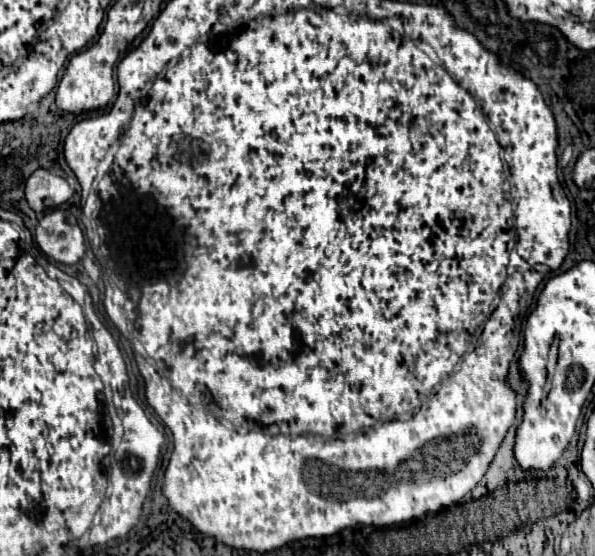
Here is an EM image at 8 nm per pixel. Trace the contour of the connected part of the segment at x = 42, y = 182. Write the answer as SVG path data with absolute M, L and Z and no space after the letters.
M39 168L29 176L25 184L25 198L35 212L47 212L73 196L67 180L50 170Z

